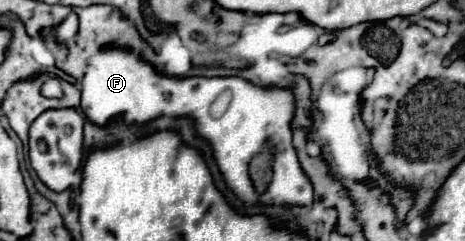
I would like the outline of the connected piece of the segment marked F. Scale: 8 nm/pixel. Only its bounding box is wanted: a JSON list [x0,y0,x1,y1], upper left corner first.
[80,45,314,205]

